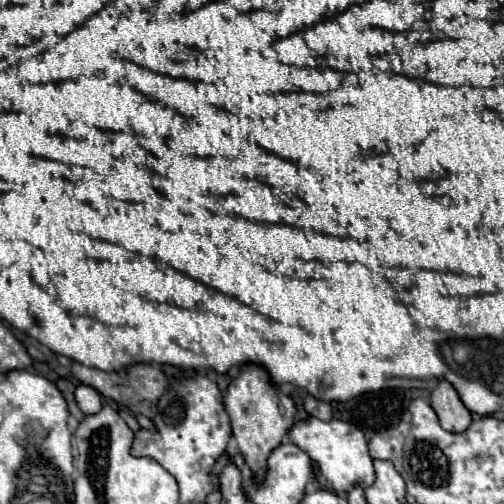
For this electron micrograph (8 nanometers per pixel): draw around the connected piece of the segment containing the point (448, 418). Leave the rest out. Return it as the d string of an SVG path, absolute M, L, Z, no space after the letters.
M440 381L438 387L430 393L430 405L436 411L442 429L450 433L464 431L472 421L470 411L464 407L456 389L448 381Z

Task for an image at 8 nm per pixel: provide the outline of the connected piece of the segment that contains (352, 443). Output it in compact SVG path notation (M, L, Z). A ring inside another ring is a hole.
M308 417L298 421L288 431L290 441L300 447L314 465L318 465L320 473L332 483L332 489L338 495L346 495L354 485L368 487L374 483L374 467L372 457L368 455L368 443L362 431L353 423L340 419L320 421L316 417Z

